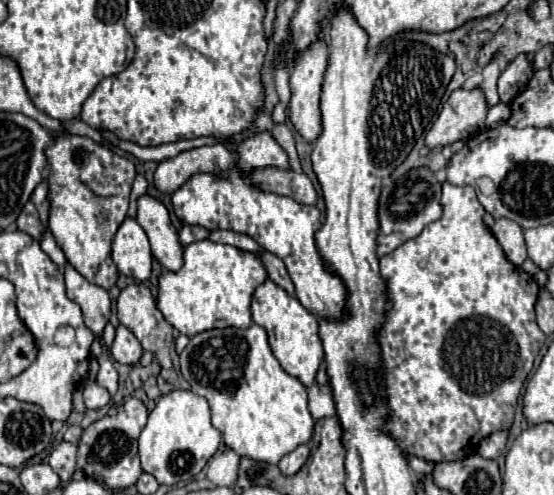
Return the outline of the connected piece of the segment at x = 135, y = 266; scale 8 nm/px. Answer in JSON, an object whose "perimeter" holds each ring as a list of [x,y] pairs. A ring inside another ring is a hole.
{"perimeter":[[[126,218],[118,228],[116,238],[112,242],[112,260],[118,266],[120,274],[124,276],[136,278],[140,282],[150,278],[152,274],[150,244],[136,220]]]}

